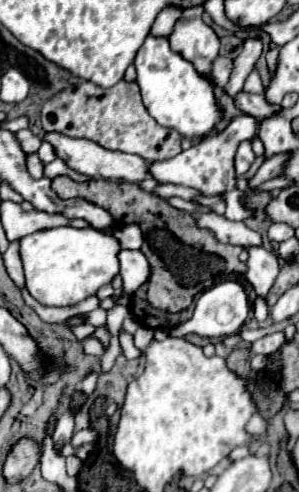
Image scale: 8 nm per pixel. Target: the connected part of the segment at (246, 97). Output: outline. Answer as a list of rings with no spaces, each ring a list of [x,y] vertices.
[[[240,91],[240,93],[234,97],[234,103],[236,103],[236,107],[238,107],[242,113],[250,113],[250,115],[254,115],[254,117],[258,117],[258,119],[270,117],[270,115],[278,109],[278,105],[276,105],[276,107],[268,105],[266,99],[264,99],[264,95],[254,95],[254,93],[246,93],[246,91]]]

